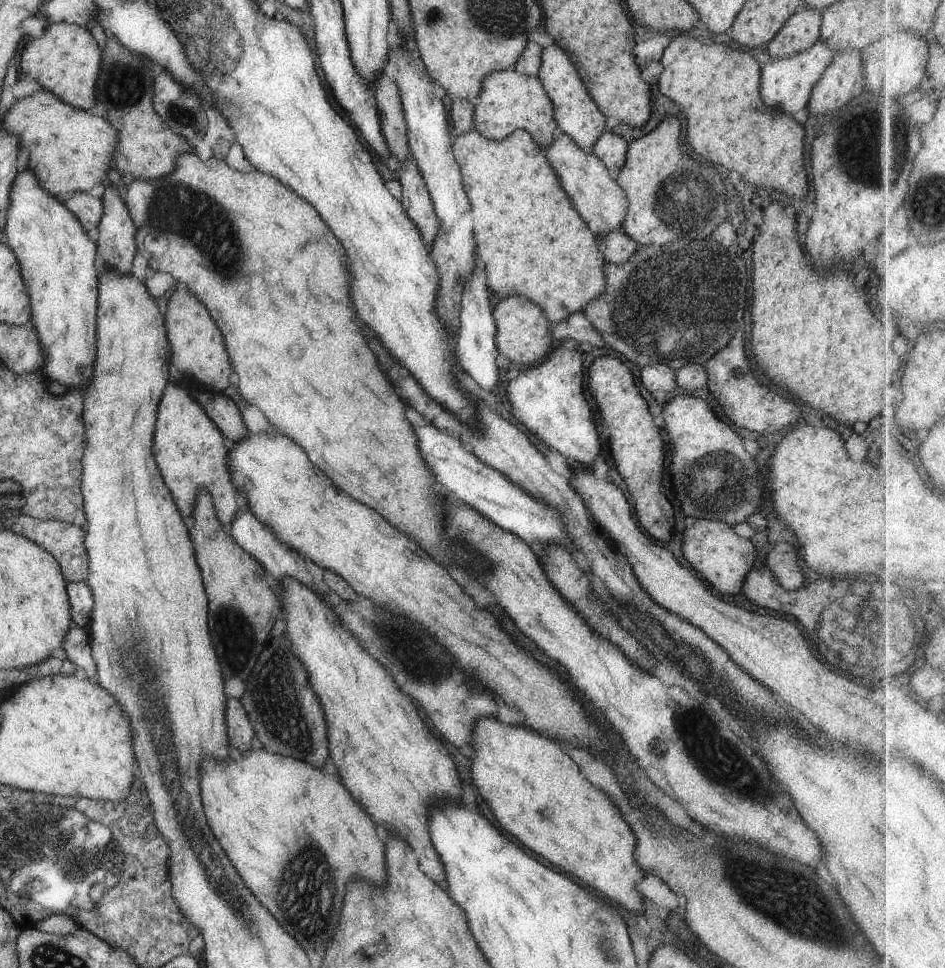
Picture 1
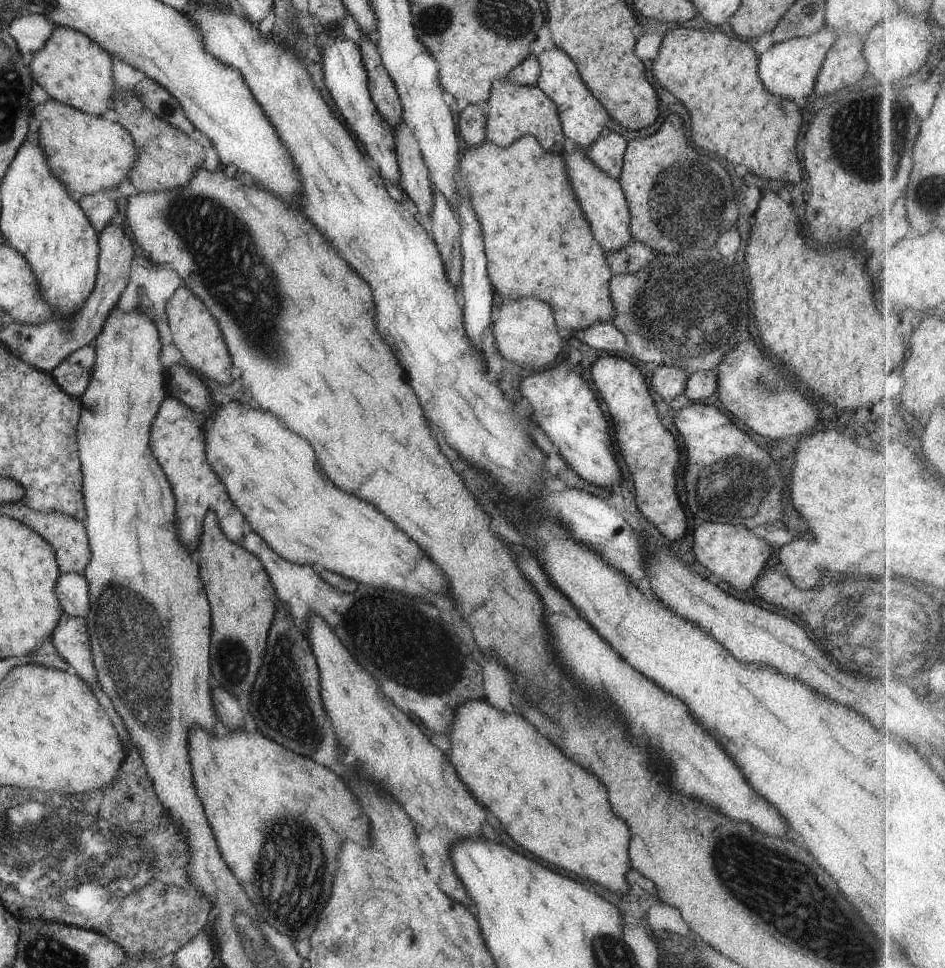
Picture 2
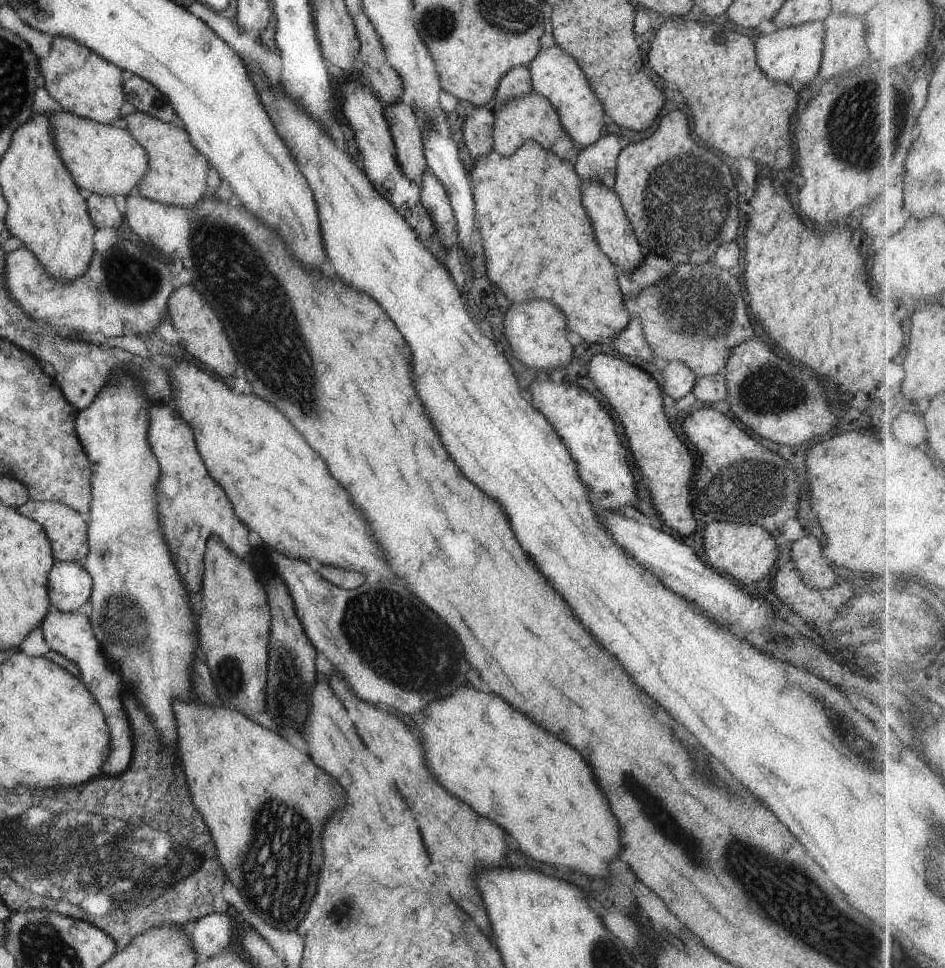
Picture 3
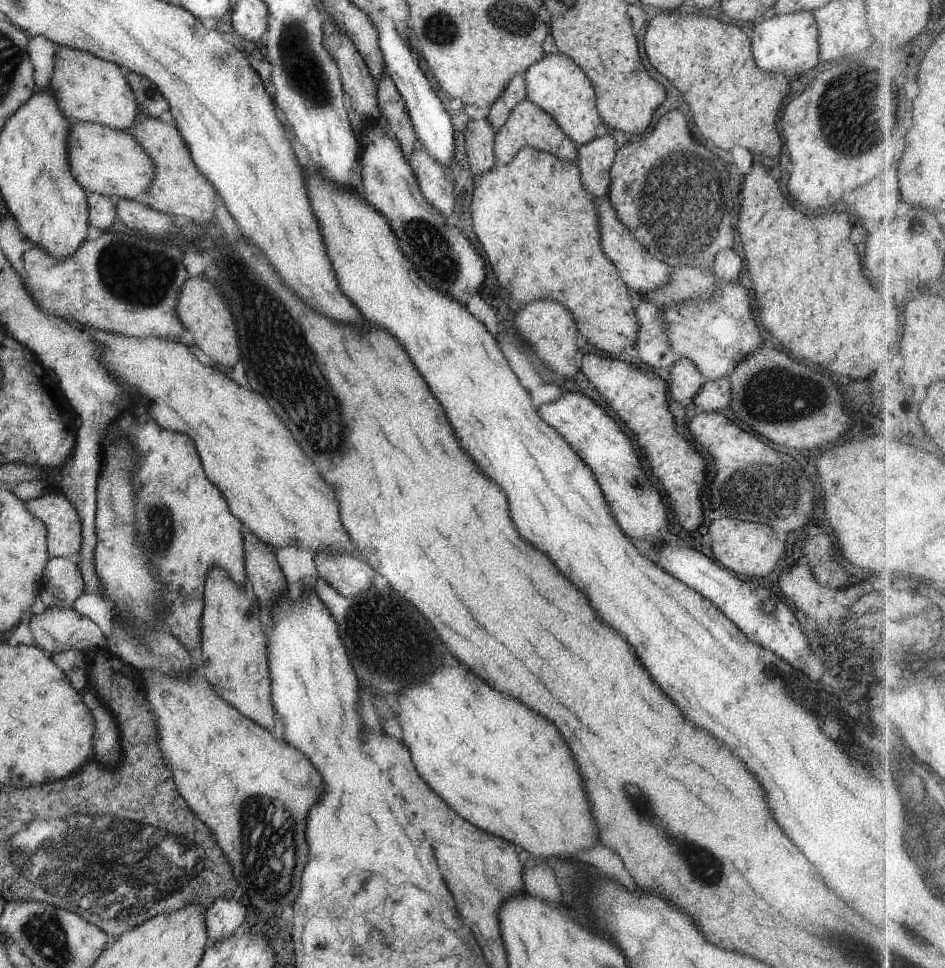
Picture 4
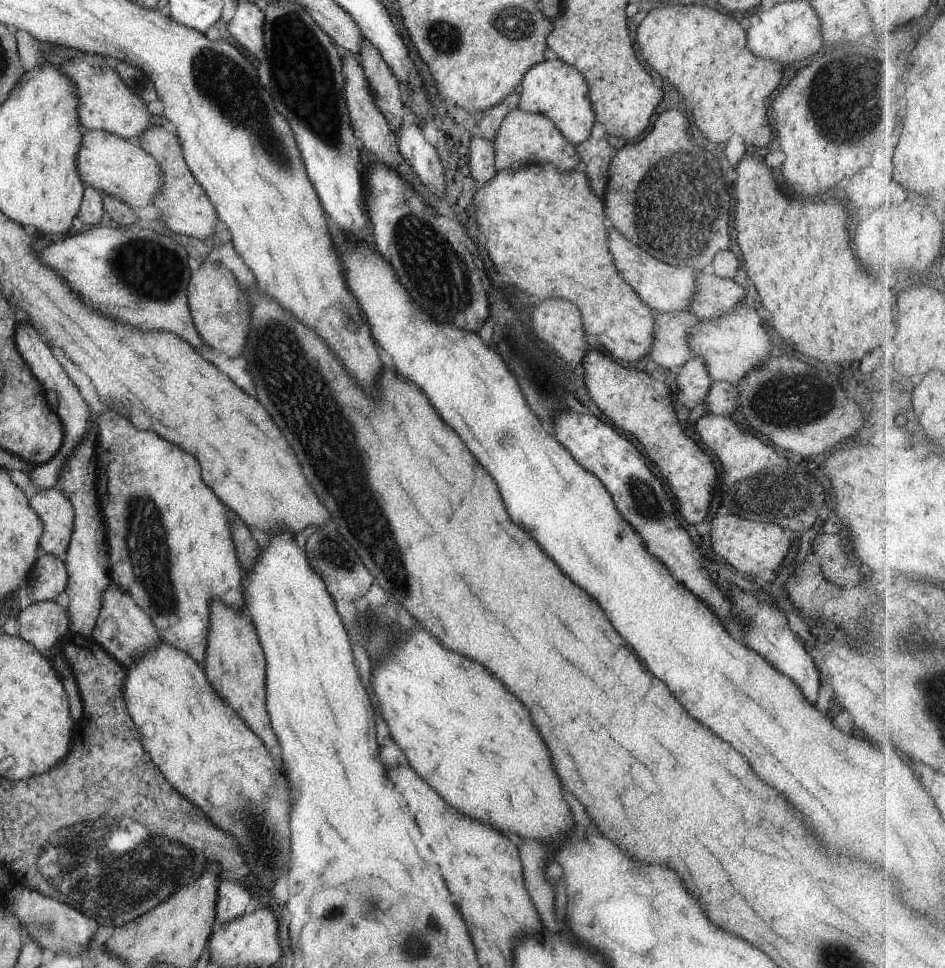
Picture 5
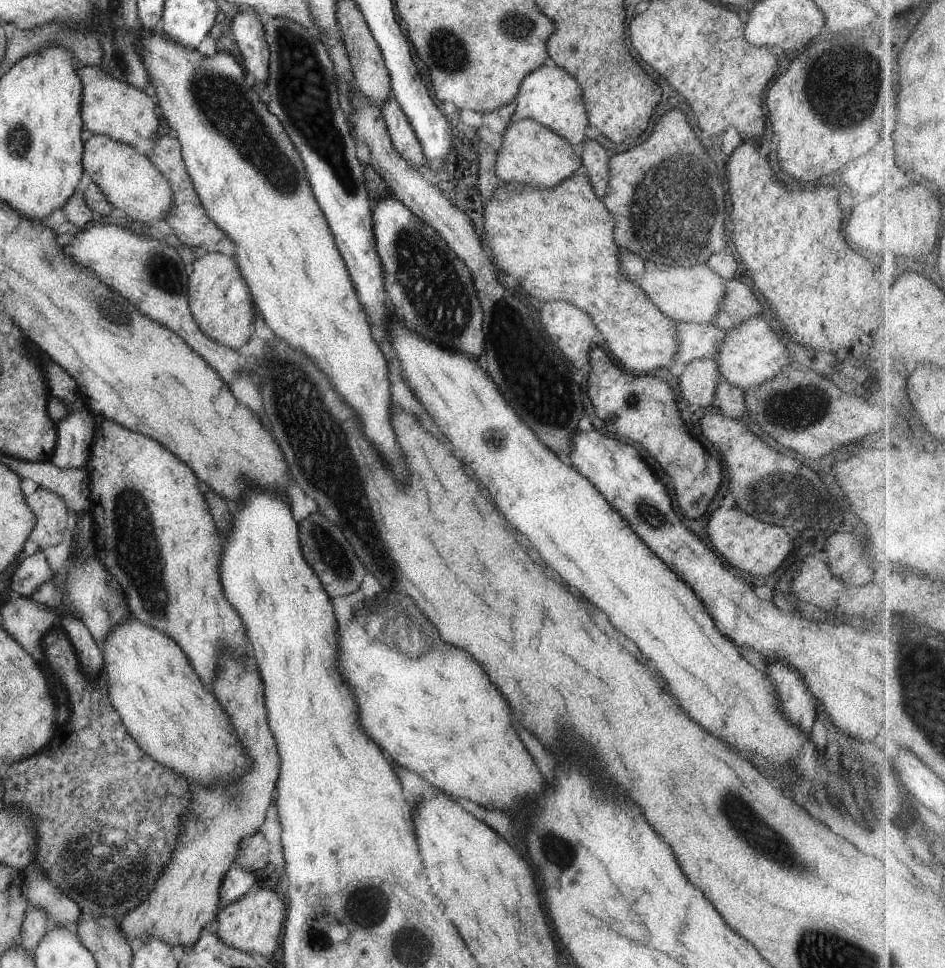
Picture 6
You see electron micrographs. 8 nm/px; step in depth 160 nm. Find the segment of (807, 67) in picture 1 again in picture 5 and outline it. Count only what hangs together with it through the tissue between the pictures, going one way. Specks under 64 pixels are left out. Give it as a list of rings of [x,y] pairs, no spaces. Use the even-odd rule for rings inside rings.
[[[786,1],[783,3],[776,3],[766,12],[759,8],[758,12],[754,12],[754,14],[747,17],[748,22],[750,22],[750,28],[746,31],[748,50],[757,57],[777,62],[782,68],[786,66],[788,62],[806,60],[806,58],[814,56],[814,54],[822,48],[823,36],[821,33],[820,18],[808,1]]]

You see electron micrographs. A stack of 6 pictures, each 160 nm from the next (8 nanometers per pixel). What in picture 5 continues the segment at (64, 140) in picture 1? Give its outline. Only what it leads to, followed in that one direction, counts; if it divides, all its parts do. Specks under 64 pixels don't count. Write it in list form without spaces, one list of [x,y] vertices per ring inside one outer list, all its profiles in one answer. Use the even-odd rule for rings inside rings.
[[[82,130],[77,154],[77,169],[81,181],[101,193],[118,197],[132,208],[146,206],[162,188],[163,176],[156,159],[137,141],[125,139],[105,130]]]

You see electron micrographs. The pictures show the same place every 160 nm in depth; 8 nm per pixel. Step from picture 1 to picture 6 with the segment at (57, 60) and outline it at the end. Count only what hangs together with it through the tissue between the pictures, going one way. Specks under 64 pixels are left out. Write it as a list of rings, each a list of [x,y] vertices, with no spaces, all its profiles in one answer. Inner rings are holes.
[[[78,64],[76,74],[79,75],[83,86],[80,109],[83,130],[90,130],[94,135],[109,136],[133,147],[138,138],[156,137],[160,120],[153,95],[116,80],[100,66]]]

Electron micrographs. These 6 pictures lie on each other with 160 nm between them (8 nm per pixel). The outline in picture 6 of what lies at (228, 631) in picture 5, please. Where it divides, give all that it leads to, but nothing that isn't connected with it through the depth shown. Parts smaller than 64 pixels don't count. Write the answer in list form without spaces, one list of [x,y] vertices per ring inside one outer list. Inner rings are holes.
[[[224,653],[219,660],[217,673],[208,686],[224,710],[232,716],[232,724],[236,728],[238,738],[246,746],[250,758],[254,760],[252,768],[246,772],[246,778],[237,781],[232,787],[203,787],[192,786],[192,802],[190,810],[183,817],[183,831],[178,837],[174,852],[170,862],[161,872],[155,882],[150,894],[135,909],[132,909],[121,921],[121,933],[127,938],[132,946],[138,946],[146,939],[156,937],[164,941],[168,946],[182,946],[183,948],[194,946],[194,943],[201,937],[201,932],[206,924],[214,920],[219,910],[221,902],[219,888],[225,874],[234,866],[239,844],[243,838],[252,836],[258,832],[266,818],[266,809],[274,800],[274,786],[278,780],[278,752],[276,752],[276,740],[268,728],[266,722],[266,708],[264,708],[264,688],[262,679],[256,666],[248,668],[246,662],[242,662],[240,657],[232,656],[232,653]]]

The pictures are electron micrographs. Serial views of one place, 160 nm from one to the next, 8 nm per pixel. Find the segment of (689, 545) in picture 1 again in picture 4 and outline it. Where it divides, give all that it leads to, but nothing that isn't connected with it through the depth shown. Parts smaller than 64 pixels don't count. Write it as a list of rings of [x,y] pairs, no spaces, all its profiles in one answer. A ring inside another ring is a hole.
[[[720,518],[710,524],[708,532],[712,534],[710,548],[712,548],[716,562],[720,562],[724,568],[738,574],[740,578],[768,576],[784,554],[784,544],[780,542],[769,526],[740,522],[740,520],[732,520],[732,518]]]

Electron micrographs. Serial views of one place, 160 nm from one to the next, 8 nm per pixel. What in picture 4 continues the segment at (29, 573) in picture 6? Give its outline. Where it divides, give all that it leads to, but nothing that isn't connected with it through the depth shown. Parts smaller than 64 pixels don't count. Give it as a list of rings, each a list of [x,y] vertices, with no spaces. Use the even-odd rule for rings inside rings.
[[[51,557],[40,588],[40,600],[47,608],[72,609],[76,598],[85,592],[85,582],[78,564],[64,557]]]

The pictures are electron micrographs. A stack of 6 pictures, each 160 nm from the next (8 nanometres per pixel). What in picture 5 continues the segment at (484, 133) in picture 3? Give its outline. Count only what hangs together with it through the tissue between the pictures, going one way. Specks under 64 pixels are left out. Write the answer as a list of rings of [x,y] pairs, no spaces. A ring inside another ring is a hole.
[[[475,133],[470,141],[470,176],[480,182],[480,186],[486,184],[497,173],[495,167],[495,150],[492,141]]]

